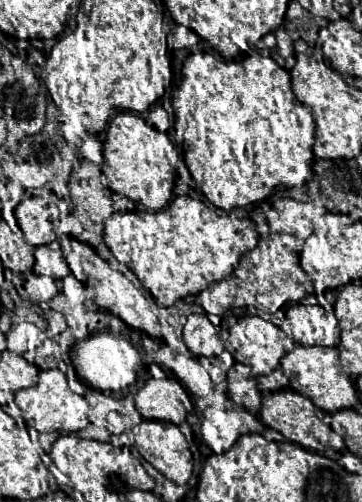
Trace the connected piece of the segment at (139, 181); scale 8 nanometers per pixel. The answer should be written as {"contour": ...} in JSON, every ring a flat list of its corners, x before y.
{"contour":[[122,111,110,121,104,143,104,173,108,177,108,189,126,195,132,201,140,201,152,211,160,211,170,203,170,187,174,191,179,156,178,149,170,143,166,133,154,129,140,115]]}

